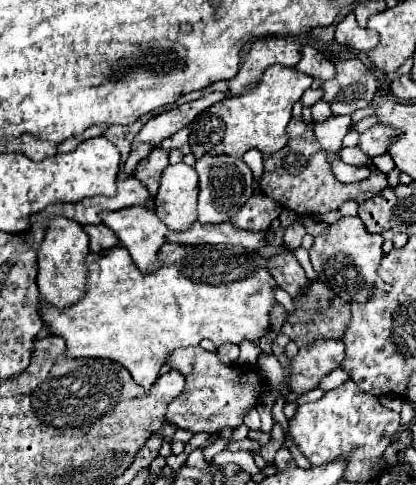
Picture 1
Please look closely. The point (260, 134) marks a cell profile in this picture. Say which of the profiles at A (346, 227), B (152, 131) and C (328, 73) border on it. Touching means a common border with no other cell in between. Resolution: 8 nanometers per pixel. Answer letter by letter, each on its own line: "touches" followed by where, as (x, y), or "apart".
A: apart
B: touches (207, 109)
C: touches (304, 73)

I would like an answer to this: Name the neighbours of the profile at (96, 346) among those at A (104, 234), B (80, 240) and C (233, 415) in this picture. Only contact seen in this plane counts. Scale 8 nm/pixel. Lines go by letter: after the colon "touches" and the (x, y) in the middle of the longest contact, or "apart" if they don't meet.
A: touches (105, 250)
B: touches (83, 294)
C: touches (181, 348)

